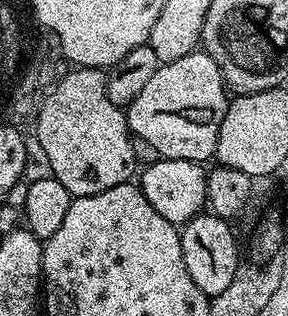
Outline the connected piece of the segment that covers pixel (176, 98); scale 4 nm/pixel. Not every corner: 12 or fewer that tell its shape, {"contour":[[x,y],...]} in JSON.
{"contour":[[204,51],[159,64],[125,110],[159,158],[216,154],[228,86]]}

